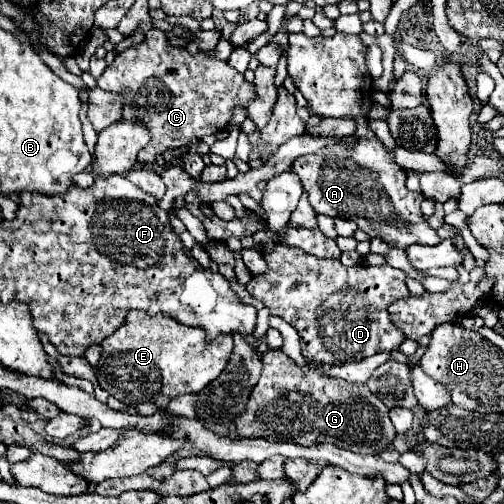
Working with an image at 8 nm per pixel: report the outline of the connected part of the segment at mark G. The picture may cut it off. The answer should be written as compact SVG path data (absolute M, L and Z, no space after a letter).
M269 349L261 361L263 373L249 395L249 405L233 421L237 437L263 437L267 441L293 441L299 445L333 443L361 455L379 455L397 437L389 409L377 395L369 393L367 385L325 375L315 367L303 371L281 349Z

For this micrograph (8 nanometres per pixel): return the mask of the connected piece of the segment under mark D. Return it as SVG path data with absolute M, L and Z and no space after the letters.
M281 241L273 247L271 253L263 255L267 261L267 273L253 277L247 283L249 295L261 299L265 307L271 311L271 315L277 315L291 323L299 335L301 335L301 353L305 359L313 359L321 365L345 365L351 361L361 361L365 357L371 357L381 351L399 349L399 345L405 341L401 329L389 321L389 305L391 301L401 301L409 297L407 289L407 275L401 269L395 269L391 265L353 265L347 267L338 259L319 259L313 255L303 253L301 249L281 245Z

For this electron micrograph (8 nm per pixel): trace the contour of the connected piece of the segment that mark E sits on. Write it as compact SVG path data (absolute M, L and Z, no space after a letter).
M129 311L125 323L101 347L101 361L97 365L99 385L117 401L137 407L139 403L155 403L157 395L173 399L183 393L199 393L229 363L233 339L217 337L207 343L203 329L181 325L165 315L151 317L141 311Z

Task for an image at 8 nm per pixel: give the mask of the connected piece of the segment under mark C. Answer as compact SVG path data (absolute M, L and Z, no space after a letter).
M159 29L147 31L145 39L139 45L131 45L125 51L117 53L115 61L97 79L97 85L105 91L125 93L123 119L141 119L145 125L149 125L151 141L149 141L149 145L145 145L139 151L141 163L153 163L155 155L163 153L165 149L189 147L189 145L201 141L205 135L221 133L231 123L233 109L235 107L247 107L249 103L253 103L253 95L257 95L255 85L249 83L243 77L243 73L233 69L227 61L209 57L209 53L205 53L205 51L191 55L185 47L171 45L169 37Z

